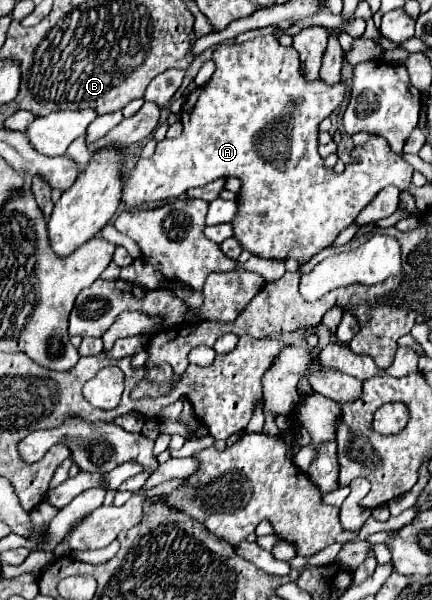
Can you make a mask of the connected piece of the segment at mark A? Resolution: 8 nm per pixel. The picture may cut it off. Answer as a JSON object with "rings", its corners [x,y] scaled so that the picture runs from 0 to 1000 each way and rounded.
{"rings":[[[604,58],[604,62],[590,62],[581,68],[567,68],[567,72],[512,72],[498,88],[493,88],[493,102],[502,105],[502,118],[493,122],[488,135],[470,145],[456,145],[438,162],[433,168],[424,172],[424,182],[419,182],[419,205],[424,205],[424,222],[410,228],[410,232],[391,232],[391,235],[373,235],[354,255],[354,262],[345,265],[322,265],[313,282],[299,288],[299,292],[285,292],[280,302],[285,302],[285,325],[280,325],[280,338],[294,345],[294,348],[313,348],[313,345],[326,345],[336,338],[354,338],[354,335],[382,335],[382,332],[405,332],[414,325],[424,325],[433,315],[461,308],[461,305],[484,305],[493,298],[507,298],[507,295],[549,295],[558,302],[558,318],[549,322],[549,342],[553,342],[553,358],[544,358],[544,365],[535,368],[539,375],[539,395],[558,405],[558,412],[567,418],[581,418],[590,428],[604,428],[604,432],[641,432],[641,435],[660,435],[660,432],[683,432],[692,438],[692,445],[706,442],[720,428],[729,428],[738,418],[748,418],[757,408],[766,408],[775,402],[775,395],[799,382],[808,378],[826,358],[836,355],[840,345],[850,345],[850,338],[859,338],[859,332],[882,318],[891,315],[896,308],[919,308],[928,318],[938,318],[951,305],[951,292],[956,292],[956,278],[919,255],[910,255],[900,248],[900,238],[882,228],[882,225],[863,225],[845,242],[831,242],[831,245],[817,245],[813,252],[813,268],[803,272],[799,285],[789,292],[780,292],[775,285],[762,285],[748,272],[748,265],[738,262],[734,255],[734,222],[738,222],[738,205],[757,195],[757,175],[762,175],[762,165],[789,165],[799,162],[799,142],[794,138],[780,138],[775,145],[762,145],[752,142],[743,132],[738,135],[725,135],[725,138],[711,138],[706,128],[697,125],[697,108],[692,108],[692,92],[678,78],[655,78],[650,72],[637,68],[632,58]]]}

